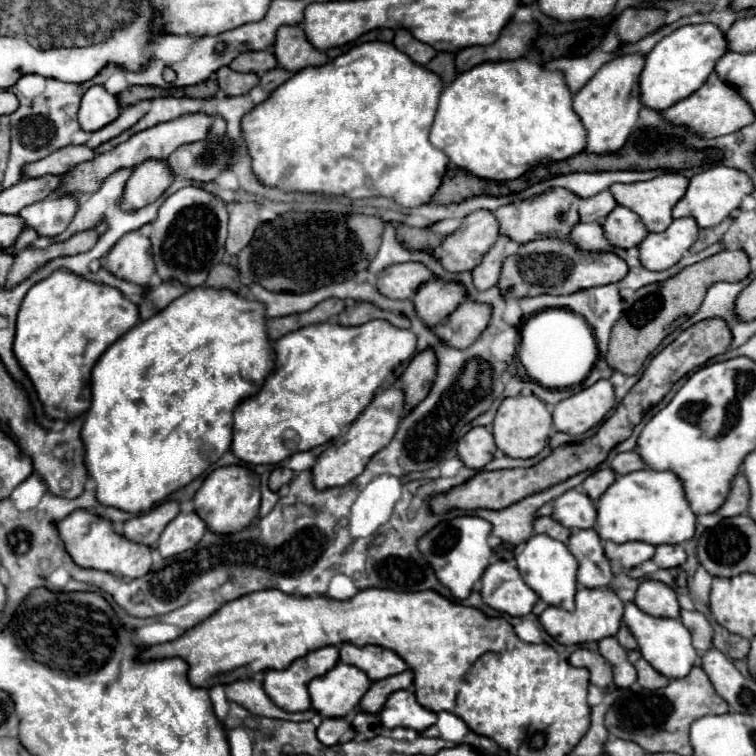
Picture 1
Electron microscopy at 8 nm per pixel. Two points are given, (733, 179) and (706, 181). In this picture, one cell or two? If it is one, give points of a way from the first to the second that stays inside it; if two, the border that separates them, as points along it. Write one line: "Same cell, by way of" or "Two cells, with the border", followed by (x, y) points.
Same cell, by way of (719, 184)

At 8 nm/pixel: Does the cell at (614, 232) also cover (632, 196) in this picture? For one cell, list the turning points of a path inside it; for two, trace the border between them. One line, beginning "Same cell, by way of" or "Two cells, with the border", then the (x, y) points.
Two cells, with the border (618, 205), (625, 206), (625, 208), (637, 214), (643, 221), (648, 233)

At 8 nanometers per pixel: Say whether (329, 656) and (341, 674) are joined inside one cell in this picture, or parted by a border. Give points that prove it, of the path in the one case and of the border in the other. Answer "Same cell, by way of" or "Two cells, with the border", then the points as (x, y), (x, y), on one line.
Two cells, with the border (312, 709), (311, 697), (308, 691), (309, 682), (327, 674), (340, 661)

